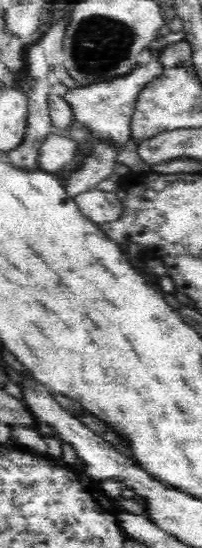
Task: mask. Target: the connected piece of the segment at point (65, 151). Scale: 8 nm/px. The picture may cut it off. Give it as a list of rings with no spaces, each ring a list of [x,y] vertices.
[[[49,133],[42,144],[37,164],[47,172],[55,172],[65,168],[73,160],[75,152],[77,152],[76,139]]]

